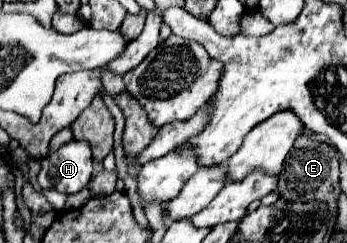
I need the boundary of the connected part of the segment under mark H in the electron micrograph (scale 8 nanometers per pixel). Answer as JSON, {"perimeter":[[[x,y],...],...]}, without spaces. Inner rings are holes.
{"perimeter":[[[69,141],[55,153],[41,159],[37,183],[65,195],[85,189],[91,181],[91,147],[83,141]]]}

